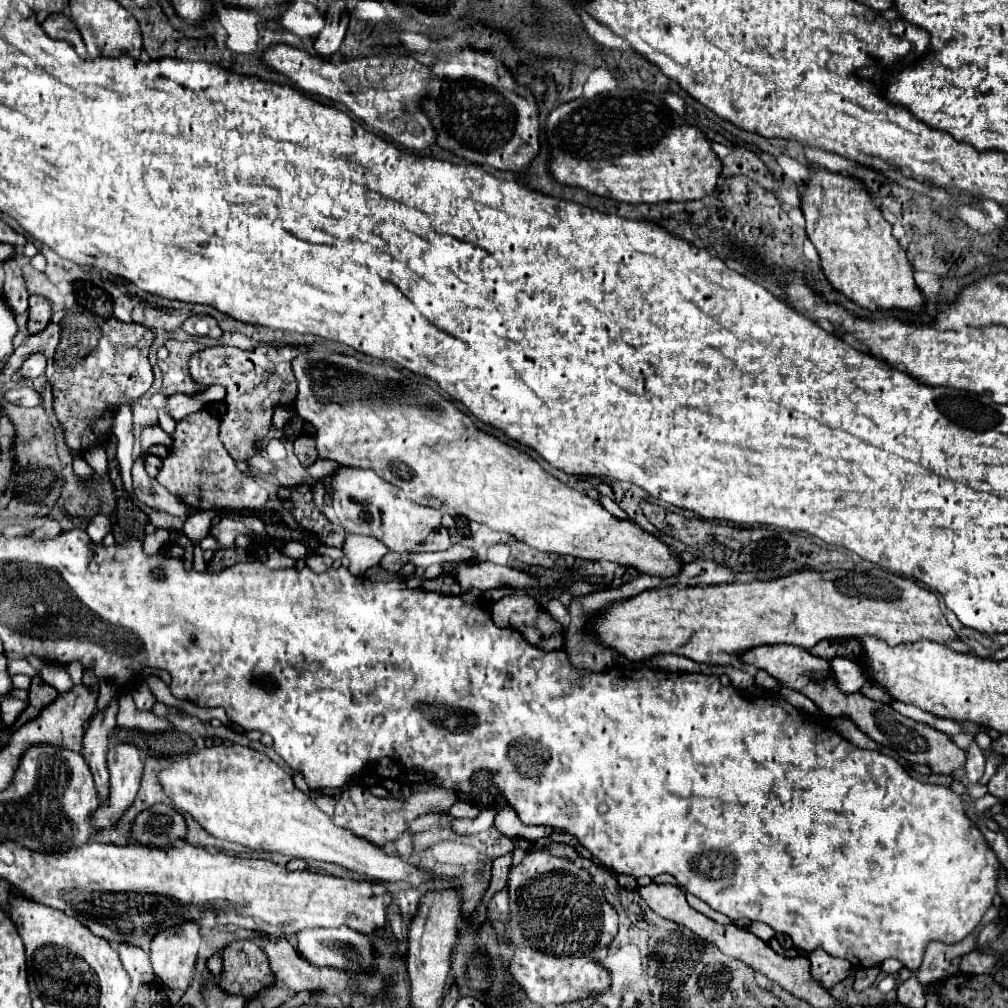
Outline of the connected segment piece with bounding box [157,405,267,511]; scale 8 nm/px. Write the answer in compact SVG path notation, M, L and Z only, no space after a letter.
M207 405L195 413L183 417L175 431L171 433L173 445L169 455L163 459L161 473L157 481L167 487L175 497L179 497L187 507L195 511L217 511L217 509L251 509L257 511L267 503L267 491L253 481L249 475L241 473L233 457L225 451L219 439L219 419L209 415Z

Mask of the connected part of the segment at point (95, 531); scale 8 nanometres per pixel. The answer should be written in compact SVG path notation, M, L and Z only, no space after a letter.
M95 515L87 525L87 533L95 543L101 543L103 537L111 531L111 517L109 515Z

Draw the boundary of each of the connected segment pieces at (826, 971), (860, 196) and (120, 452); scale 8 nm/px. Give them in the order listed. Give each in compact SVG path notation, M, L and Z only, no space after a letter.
M815 949L807 957L811 961L811 975L817 981L821 981L825 989L831 989L833 985L841 983L853 971L853 963L851 961L831 957L823 949Z
M813 169L801 201L807 219L807 235L821 255L825 277L839 293L871 313L881 309L919 313L925 307L907 253L893 237L891 225L881 217L879 207L863 185L827 169Z
M127 403L119 406L119 411L115 415L115 427L113 433L117 440L117 461L121 465L121 477L123 485L127 491L131 491L131 467L134 459L131 457L134 446L134 435L131 425L131 406Z

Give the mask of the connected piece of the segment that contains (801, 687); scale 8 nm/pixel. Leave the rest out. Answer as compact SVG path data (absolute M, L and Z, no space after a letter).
M797 645L753 647L753 649L745 651L745 655L741 655L739 661L743 665L753 665L755 669L767 671L781 685L807 695L825 715L829 715L833 719L837 719L837 717L851 719L865 735L869 735L879 745L893 749L899 757L907 759L909 763L929 765L933 769L933 773L943 773L943 775L949 775L957 767L965 765L965 757L967 757L965 751L959 749L945 733L933 729L927 723L919 723L909 717L903 717L891 705L867 699L861 691L843 693L833 679L833 671L831 671L829 661L811 655L803 647L797 647Z

